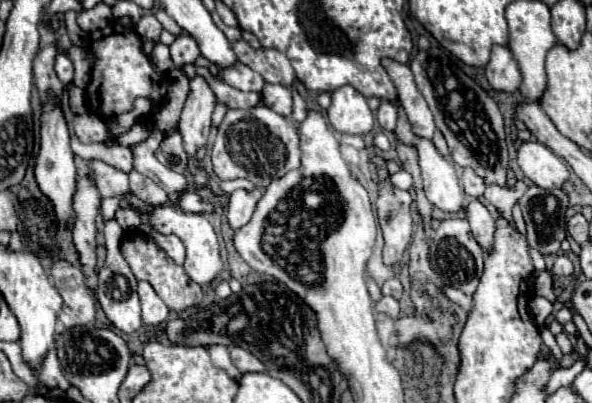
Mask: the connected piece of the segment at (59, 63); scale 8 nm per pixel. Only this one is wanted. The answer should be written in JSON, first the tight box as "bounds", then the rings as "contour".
{"bounds":[54,51,74,85],"contour":[[[60,51],[58,55],[56,55],[56,63],[54,63],[54,71],[56,71],[56,75],[58,75],[58,79],[64,83],[64,85],[68,85],[68,83],[72,83],[72,75],[74,75],[74,67],[72,67],[72,61],[66,57],[66,53],[64,51]]]}

